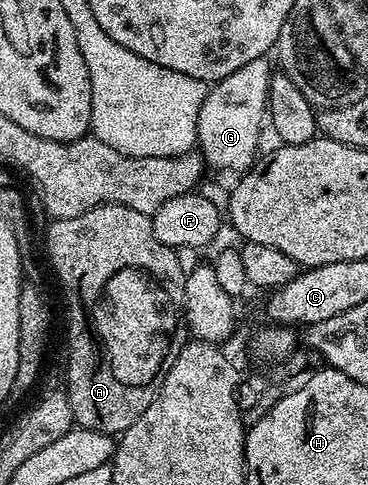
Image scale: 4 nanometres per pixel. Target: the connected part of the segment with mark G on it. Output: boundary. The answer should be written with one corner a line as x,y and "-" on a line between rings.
264,57
243,64
239,72
231,72
231,76
221,79
206,93
197,121
196,145
210,167
244,172
254,165
257,141
261,138
261,122
263,126
269,105
269,61

